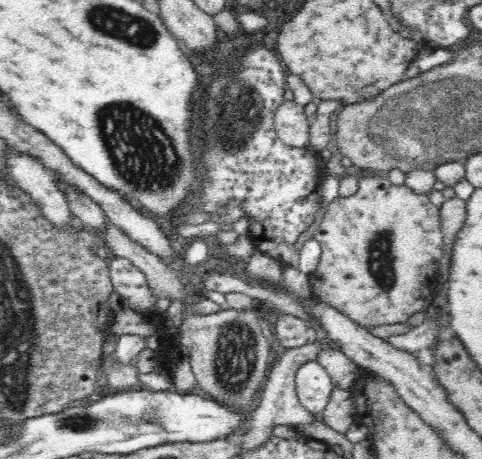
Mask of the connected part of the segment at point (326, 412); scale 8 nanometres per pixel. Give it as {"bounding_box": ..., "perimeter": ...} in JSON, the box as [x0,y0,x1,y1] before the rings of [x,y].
{"bounding_box":[322,380,355,434],"perimeter":[[[336,380],[328,395],[327,405],[322,412],[322,419],[335,432],[346,434],[354,422],[355,404],[352,393],[344,390]]]}

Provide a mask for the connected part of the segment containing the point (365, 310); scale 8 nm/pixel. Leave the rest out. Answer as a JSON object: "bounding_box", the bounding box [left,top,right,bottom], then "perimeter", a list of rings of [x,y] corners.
{"bounding_box":[312,174,445,326],"perimeter":[[[360,174],[358,176],[358,192],[354,192],[352,196],[336,198],[336,201],[329,204],[320,226],[315,231],[313,238],[320,244],[322,253],[314,272],[312,286],[318,299],[328,304],[334,310],[339,310],[342,315],[348,317],[352,322],[362,326],[372,326],[381,324],[400,324],[407,322],[420,308],[428,306],[433,300],[432,289],[440,280],[439,272],[442,258],[445,256],[445,238],[441,231],[438,208],[430,201],[428,193],[418,193],[408,184],[392,184],[388,176],[380,176],[380,174]]]}

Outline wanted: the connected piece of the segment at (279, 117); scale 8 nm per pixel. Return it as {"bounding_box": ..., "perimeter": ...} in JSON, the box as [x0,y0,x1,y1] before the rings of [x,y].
{"bounding_box":[273,100,309,145],"perimeter":[[[282,100],[274,112],[273,128],[287,145],[309,144],[309,127],[304,108],[294,101]]]}

